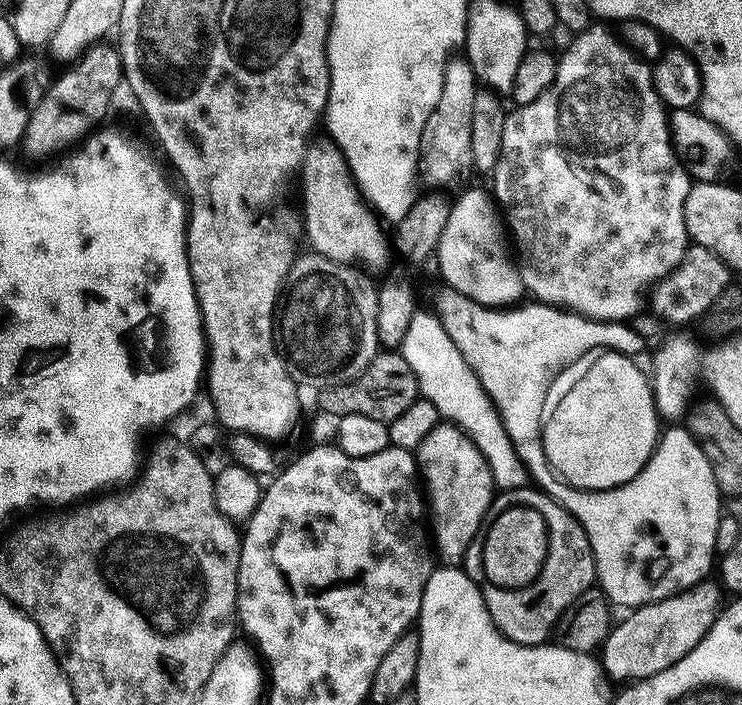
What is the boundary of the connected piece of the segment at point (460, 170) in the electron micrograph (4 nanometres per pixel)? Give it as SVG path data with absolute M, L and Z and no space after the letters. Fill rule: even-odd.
M452 62L445 67L438 106L434 106L422 130L418 165L419 183L424 183L428 188L448 188L463 178L464 171L472 168L471 118L477 93L478 81L467 62L460 64Z

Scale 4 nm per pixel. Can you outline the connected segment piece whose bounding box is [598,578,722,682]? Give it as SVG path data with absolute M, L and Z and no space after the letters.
M705 578L693 588L686 588L670 598L631 609L621 624L620 621L613 623L612 633L604 639L598 656L604 675L612 682L649 680L654 674L674 666L674 662L686 658L686 654L706 638L710 626L714 626L722 611L720 596L721 585L715 579Z

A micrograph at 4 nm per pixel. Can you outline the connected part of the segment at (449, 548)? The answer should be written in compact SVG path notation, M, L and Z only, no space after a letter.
M441 422L416 449L430 511L430 526L437 555L445 565L459 565L480 528L481 518L494 499L492 472L476 444L459 428Z

